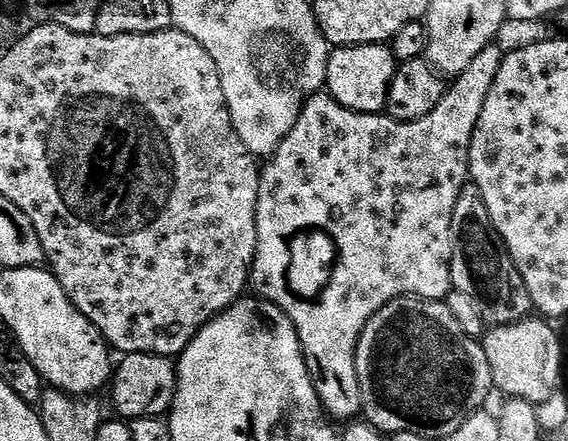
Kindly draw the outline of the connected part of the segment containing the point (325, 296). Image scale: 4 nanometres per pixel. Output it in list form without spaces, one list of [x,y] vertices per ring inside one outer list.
[[[494,44],[483,48],[462,74],[452,79],[445,95],[439,104],[427,116],[414,122],[397,122],[394,118],[381,114],[360,114],[341,106],[328,93],[312,94],[305,101],[299,112],[291,132],[277,145],[271,157],[260,167],[261,178],[257,188],[257,247],[253,257],[251,271],[251,290],[256,297],[264,298],[266,302],[275,304],[291,320],[301,342],[301,353],[305,355],[305,367],[313,377],[313,386],[321,401],[321,408],[330,419],[338,418],[341,424],[356,419],[362,413],[361,393],[359,392],[359,376],[355,372],[355,356],[357,341],[365,325],[375,312],[379,312],[388,302],[397,298],[412,296],[414,298],[432,298],[445,300],[450,294],[453,281],[449,265],[451,264],[451,216],[455,212],[455,200],[459,192],[467,184],[469,178],[469,149],[473,133],[479,120],[479,112],[483,112],[483,104],[487,100],[487,92],[495,80],[501,67],[503,53]]]

